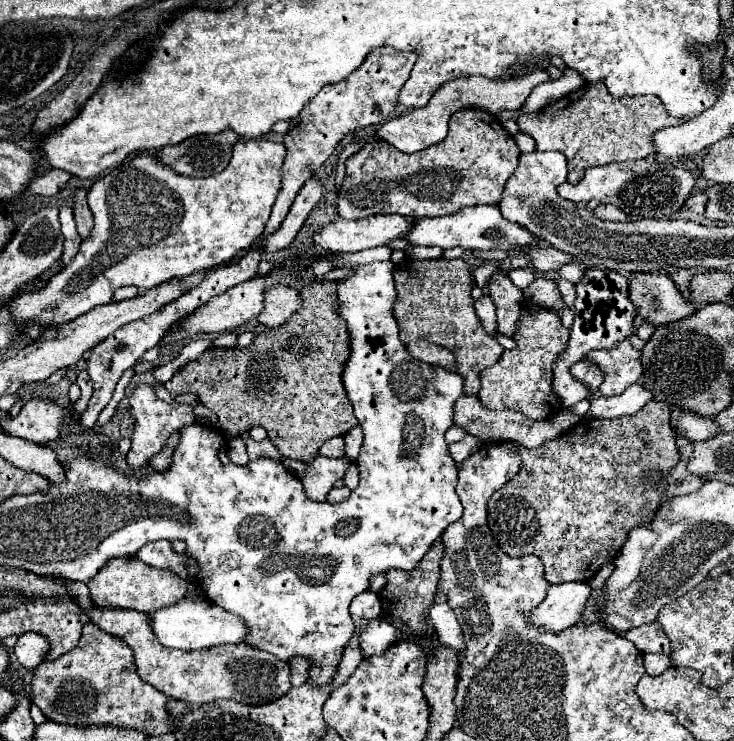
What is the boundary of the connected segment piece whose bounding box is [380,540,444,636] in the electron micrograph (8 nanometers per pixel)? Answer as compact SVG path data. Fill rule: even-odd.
M436 540L436 544L432 546L432 552L428 552L428 556L424 556L424 560L420 560L420 564L412 572L392 570L392 572L386 574L388 584L380 592L380 596L382 596L382 614L380 614L380 618L382 620L388 620L390 624L396 624L396 628L404 630L406 634L418 634L418 636L434 634L432 624L428 622L428 608L432 606L434 594L436 594L442 552L444 552L442 544L440 544L440 540Z

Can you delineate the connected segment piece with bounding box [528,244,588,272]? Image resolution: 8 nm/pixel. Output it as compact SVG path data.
M542 244L540 248L532 248L532 252L528 252L528 254L530 254L530 258L532 258L534 268L538 268L538 270L542 270L542 272L558 270L558 268L564 266L564 264L578 264L578 266L584 268L584 270L588 268L588 266L584 266L578 258L568 256L568 254L552 248L552 246L546 246L546 244Z

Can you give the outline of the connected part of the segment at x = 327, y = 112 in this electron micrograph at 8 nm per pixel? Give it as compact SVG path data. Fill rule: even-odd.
M380 48L380 52L372 52L368 60L348 76L348 80L342 80L340 84L330 84L324 88L324 92L318 92L316 100L300 112L296 120L290 124L290 132L284 136L284 146L288 150L286 154L286 164L284 164L284 180L282 180L282 190L276 198L276 204L272 208L270 220L258 238L260 242L266 240L272 232L276 232L286 218L298 188L304 186L304 182L310 178L310 170L318 170L328 156L336 150L338 142L356 132L358 128L366 126L376 126L382 124L396 108L396 96L404 82L408 80L408 72L412 70L412 64L416 62L416 54L412 52L396 52L394 48Z

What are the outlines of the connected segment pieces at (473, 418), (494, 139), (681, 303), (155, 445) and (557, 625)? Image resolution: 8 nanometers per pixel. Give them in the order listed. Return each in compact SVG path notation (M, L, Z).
M460 396L456 400L456 406L454 406L454 424L460 424L464 426L470 434L482 438L482 440L490 440L490 438L506 438L506 440L514 440L518 444L524 444L526 448L536 448L540 446L542 442L546 440L552 440L564 432L568 432L570 428L574 428L582 418L578 414L574 414L572 410L564 408L560 414L556 414L554 418L550 420L542 420L542 422L536 422L536 420L530 420L526 418L524 414L520 412L492 412L488 408L484 408L478 400L478 396Z
M466 108L452 114L448 136L426 150L406 154L382 140L364 144L346 160L344 190L338 194L338 214L346 220L360 220L372 214L404 214L420 220L426 216L454 214L466 206L498 206L502 202L504 186L518 166L518 158L520 150L514 138L500 124L498 116L480 108Z
M636 272L630 276L628 288L632 302L638 308L638 316L654 326L674 322L694 312L666 274Z
M140 384L134 390L134 394L130 398L130 412L136 418L136 422L134 422L134 434L132 434L132 448L126 454L126 462L134 472L140 472L140 470L150 466L148 464L150 458L154 458L164 448L164 444L166 444L166 440L170 438L172 432L180 432L182 426L188 426L188 424L196 422L196 416L194 416L192 408L188 404L170 406L164 400L160 400L156 396L154 388L148 386L148 384Z
M566 582L548 588L540 606L530 612L528 622L540 632L562 632L578 622L592 588L586 582Z

